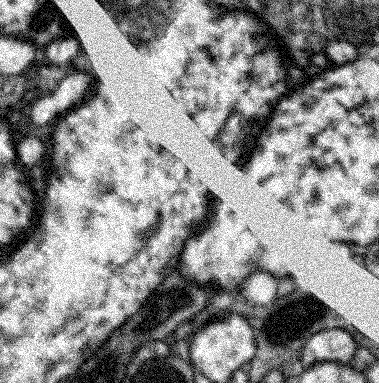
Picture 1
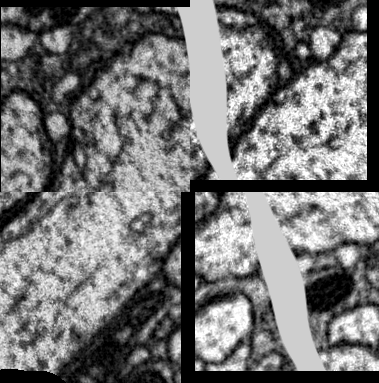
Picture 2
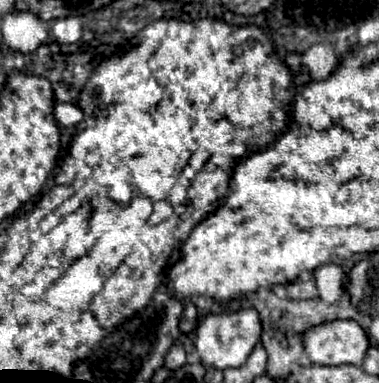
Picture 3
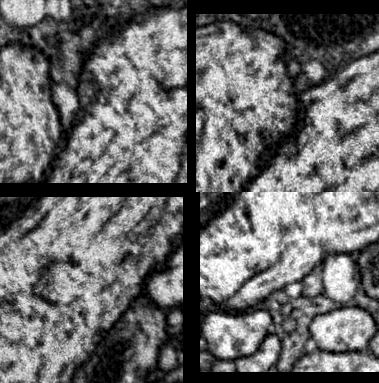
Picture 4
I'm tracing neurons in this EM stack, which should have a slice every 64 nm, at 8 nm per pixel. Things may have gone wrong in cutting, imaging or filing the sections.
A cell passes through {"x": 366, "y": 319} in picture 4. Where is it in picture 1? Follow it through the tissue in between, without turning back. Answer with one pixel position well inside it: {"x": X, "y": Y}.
{"x": 328, "y": 345}

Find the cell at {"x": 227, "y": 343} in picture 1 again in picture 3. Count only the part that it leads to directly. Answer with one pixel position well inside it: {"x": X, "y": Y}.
{"x": 224, "y": 342}

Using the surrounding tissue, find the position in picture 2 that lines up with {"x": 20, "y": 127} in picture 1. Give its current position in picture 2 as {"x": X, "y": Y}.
{"x": 42, "y": 107}

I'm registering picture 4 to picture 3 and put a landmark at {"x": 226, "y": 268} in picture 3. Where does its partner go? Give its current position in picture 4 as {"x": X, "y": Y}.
{"x": 235, "y": 276}

